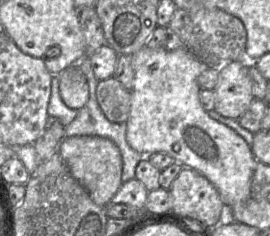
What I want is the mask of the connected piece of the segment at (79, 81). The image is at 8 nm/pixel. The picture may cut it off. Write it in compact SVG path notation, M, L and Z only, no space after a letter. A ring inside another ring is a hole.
M72 65L58 76L62 101L71 109L81 109L89 99L89 86L79 65Z

